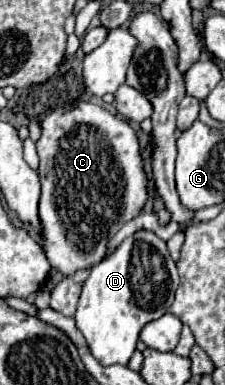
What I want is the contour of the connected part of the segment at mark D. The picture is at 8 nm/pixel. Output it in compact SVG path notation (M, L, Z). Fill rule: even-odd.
M139 231L127 237L111 255L91 269L79 297L75 323L91 355L101 365L127 365L135 353L141 329L167 313L179 287L179 273L167 243L155 233Z

